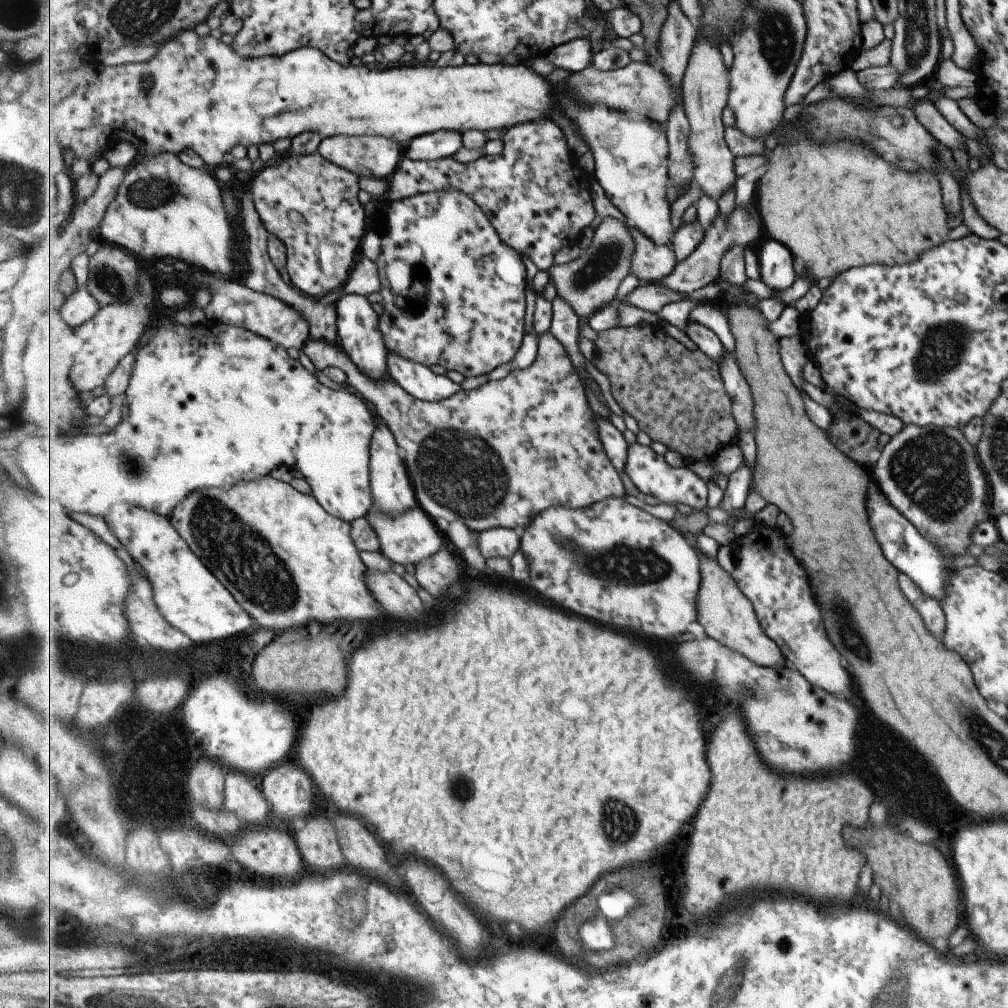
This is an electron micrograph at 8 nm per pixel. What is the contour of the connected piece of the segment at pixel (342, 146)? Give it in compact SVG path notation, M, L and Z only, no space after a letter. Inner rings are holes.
M379 135L333 136L333 138L323 139L318 151L327 160L351 172L358 173L363 178L379 178L379 180L390 178L395 170L398 169L402 162L403 154L405 154L405 149L401 150L399 142Z

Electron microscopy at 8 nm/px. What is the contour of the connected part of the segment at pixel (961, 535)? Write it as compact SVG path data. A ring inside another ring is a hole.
M904 424L888 442L880 445L878 460L872 464L875 484L889 502L922 533L925 540L935 544L941 552L951 556L964 556L971 545L970 534L980 522L992 521L988 483L976 456L960 429L941 426L915 426Z

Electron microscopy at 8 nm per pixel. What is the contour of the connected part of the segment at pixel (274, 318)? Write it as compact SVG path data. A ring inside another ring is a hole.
M191 272L189 280L201 282L203 286L209 286L215 292L213 300L203 309L203 312L209 316L209 320L213 318L213 320L219 320L225 324L245 326L245 328L251 328L251 332L259 333L261 336L274 340L285 348L295 347L299 351L299 358L297 359L301 362L301 366L309 373L314 374L315 366L302 351L305 342L311 337L311 324L309 324L307 316L297 312L297 308L293 310L287 302L281 302L270 294L259 294L245 284L231 282L225 278L217 278L215 274L209 274L209 272Z

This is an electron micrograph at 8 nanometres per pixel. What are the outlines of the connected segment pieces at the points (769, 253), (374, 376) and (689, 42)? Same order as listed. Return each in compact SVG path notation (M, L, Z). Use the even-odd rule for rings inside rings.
M773 240L767 241L757 250L761 280L775 292L791 288L797 280L793 268L793 256L787 246Z
M343 294L336 300L337 326L339 333L339 346L351 356L351 360L359 366L361 372L367 372L371 380L387 380L390 378L389 351L381 326L380 316L373 310L371 302L361 294Z
M671 4L671 16L663 28L661 36L661 58L663 58L663 72L675 86L683 86L683 76L695 46L695 26L693 22L681 12L679 4Z

